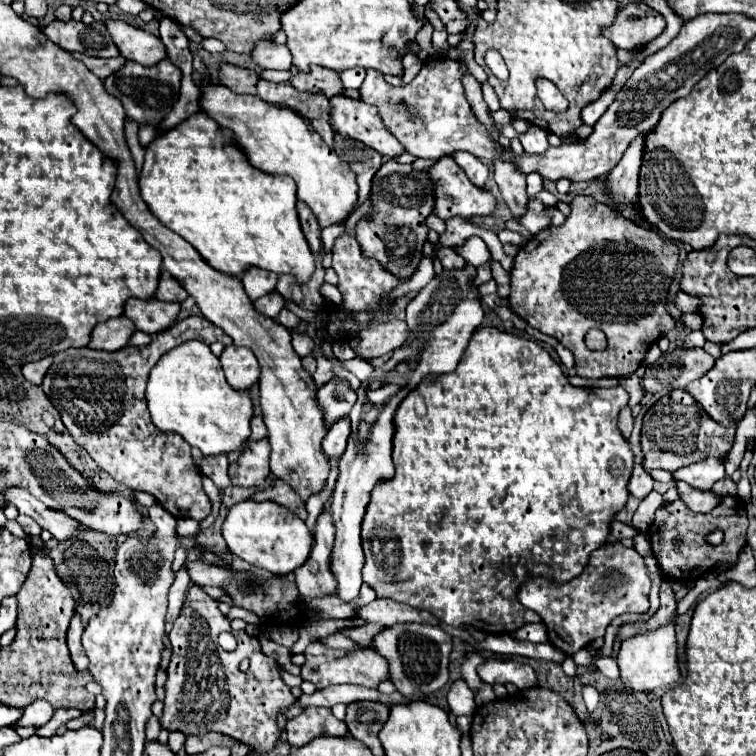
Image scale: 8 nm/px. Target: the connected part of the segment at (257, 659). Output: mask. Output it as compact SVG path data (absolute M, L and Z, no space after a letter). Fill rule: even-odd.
M192 585L182 605L182 613L170 631L170 643L174 653L166 671L168 681L164 715L160 719L162 727L168 731L182 731L186 735L220 731L240 743L250 745L256 753L268 753L278 741L278 709L292 705L296 697L282 681L276 661L262 653L258 637L252 637L246 631L234 631L226 615L218 609L218 601L200 585ZM222 631L228 631L236 637L236 651L228 653L218 649L216 639ZM244 659L250 659L246 673L240 671L240 663Z

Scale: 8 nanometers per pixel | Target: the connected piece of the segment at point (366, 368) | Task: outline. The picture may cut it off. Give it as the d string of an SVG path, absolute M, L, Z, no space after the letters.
M354 357L354 359L342 362L341 364L348 371L352 371L360 381L366 381L374 373L374 367L366 359L360 359L360 357Z

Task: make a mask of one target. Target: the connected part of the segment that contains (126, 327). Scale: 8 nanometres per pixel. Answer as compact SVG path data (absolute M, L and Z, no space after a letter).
M124 315L108 319L100 325L96 325L96 329L92 331L92 339L90 339L88 347L90 349L102 349L102 351L118 351L128 343L134 329L136 329L134 323Z

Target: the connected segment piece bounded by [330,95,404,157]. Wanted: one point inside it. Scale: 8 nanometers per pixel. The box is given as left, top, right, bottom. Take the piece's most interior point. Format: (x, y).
(352, 118)

